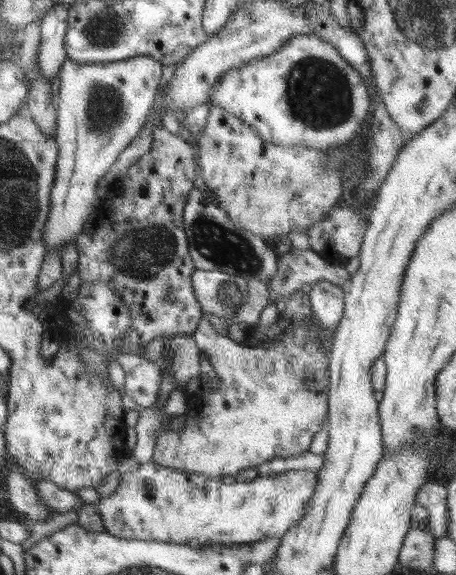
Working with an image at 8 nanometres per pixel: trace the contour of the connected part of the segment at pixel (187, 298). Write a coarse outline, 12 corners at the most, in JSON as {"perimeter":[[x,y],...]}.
{"perimeter":[[157,127],[123,177],[81,281],[121,293],[120,353],[193,334],[183,223],[196,148]]}

